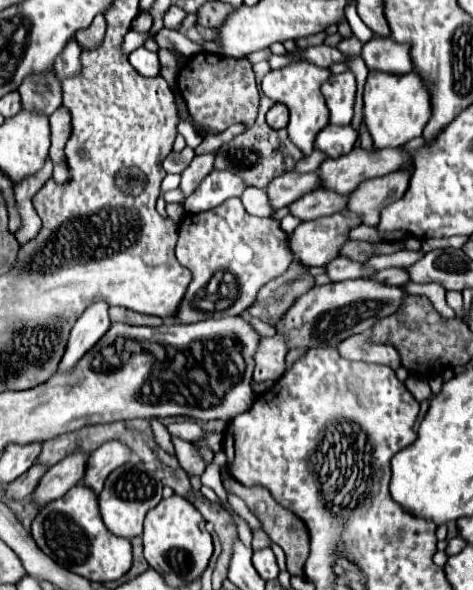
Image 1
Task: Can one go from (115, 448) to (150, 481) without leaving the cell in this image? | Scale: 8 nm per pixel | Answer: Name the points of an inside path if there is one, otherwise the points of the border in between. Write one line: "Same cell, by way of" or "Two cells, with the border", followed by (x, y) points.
Two cells, with the border (98, 495), (103, 491), (105, 480), (109, 477), (109, 474), (111, 474), (113, 470), (119, 468), (119, 466), (128, 463)

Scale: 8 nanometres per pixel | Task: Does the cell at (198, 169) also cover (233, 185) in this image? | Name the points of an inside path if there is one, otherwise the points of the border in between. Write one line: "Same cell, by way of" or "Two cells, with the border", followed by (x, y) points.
Two cells, with the border (186, 197), (193, 195), (193, 192), (195, 192), (195, 190), (199, 187), (199, 184), (201, 184), (201, 182), (214, 169)

